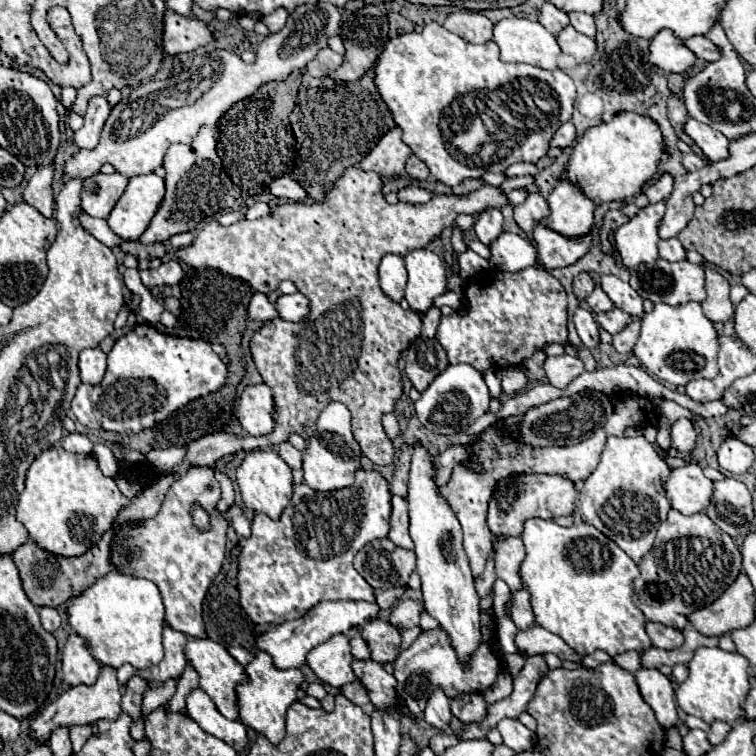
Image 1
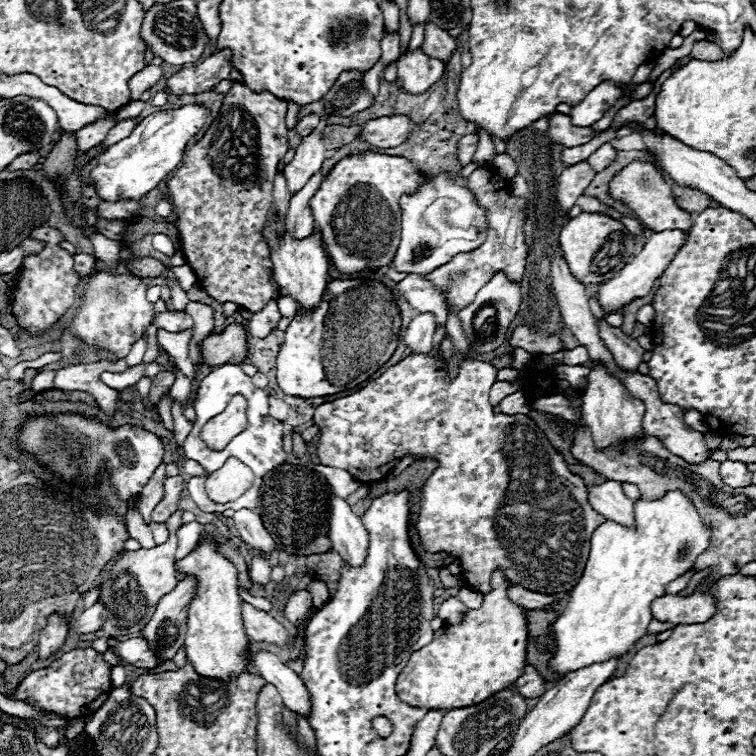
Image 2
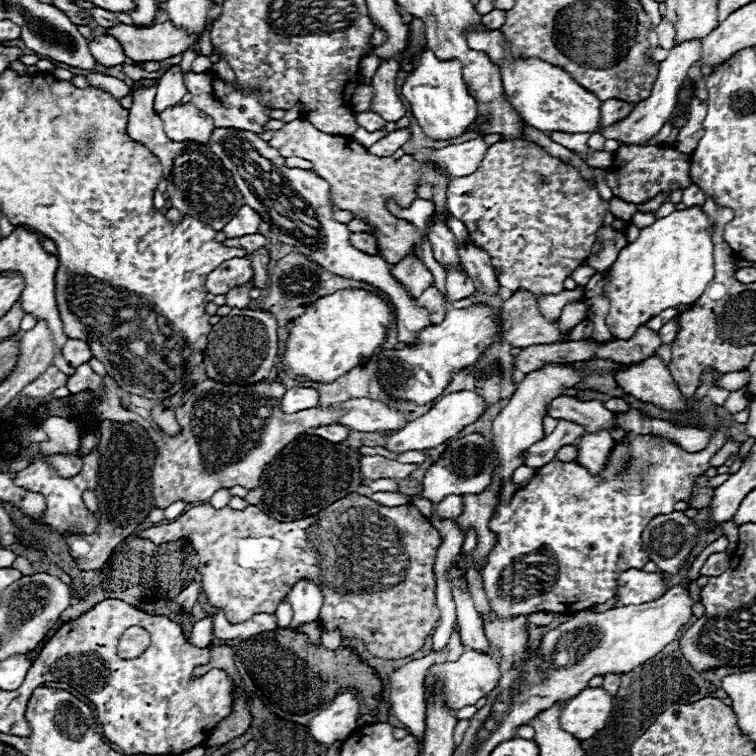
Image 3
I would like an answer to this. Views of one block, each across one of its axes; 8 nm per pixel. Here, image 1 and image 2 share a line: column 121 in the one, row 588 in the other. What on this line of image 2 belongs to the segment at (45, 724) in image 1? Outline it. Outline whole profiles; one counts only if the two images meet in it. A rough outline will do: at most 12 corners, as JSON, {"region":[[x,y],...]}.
{"region":[[712,588],[652,600],[660,622],[696,624],[716,612]]}

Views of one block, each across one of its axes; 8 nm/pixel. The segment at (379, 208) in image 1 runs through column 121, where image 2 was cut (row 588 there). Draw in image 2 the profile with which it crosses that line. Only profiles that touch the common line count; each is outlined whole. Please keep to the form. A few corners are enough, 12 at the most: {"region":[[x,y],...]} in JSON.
{"region":[[512,586],[508,598],[526,608],[542,610],[556,596]]}

